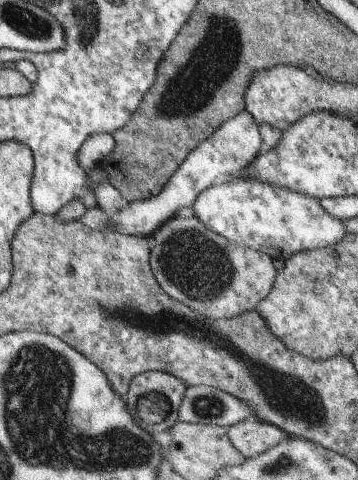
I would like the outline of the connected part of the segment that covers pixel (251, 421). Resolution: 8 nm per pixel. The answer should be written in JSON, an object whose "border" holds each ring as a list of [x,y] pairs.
{"border":[[[255,416],[230,426],[228,434],[230,441],[247,459],[259,457],[289,437],[282,427],[263,422]]]}

